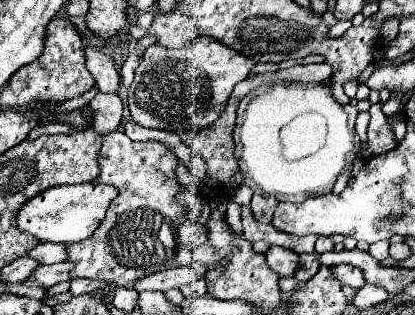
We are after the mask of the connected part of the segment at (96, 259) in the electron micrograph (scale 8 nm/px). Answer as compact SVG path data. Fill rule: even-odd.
M113 130L105 136L97 162L99 176L95 182L111 184L119 194L93 236L67 244L67 260L75 264L71 278L97 278L115 286L133 288L135 282L149 274L193 264L193 250L207 236L205 228L185 216L185 210L177 206L175 194L181 186L175 176L175 154L165 144L133 142L125 132Z

